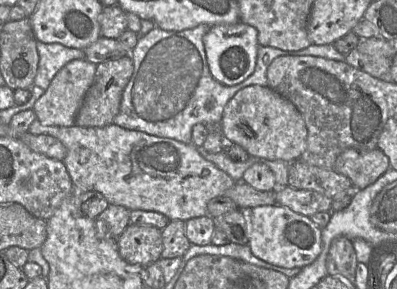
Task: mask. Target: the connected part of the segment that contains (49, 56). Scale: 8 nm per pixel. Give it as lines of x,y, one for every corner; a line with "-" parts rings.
36,42
39,53
38,71
34,84
47,89
57,72
68,62
75,59
84,59
82,49
69,48
59,43

